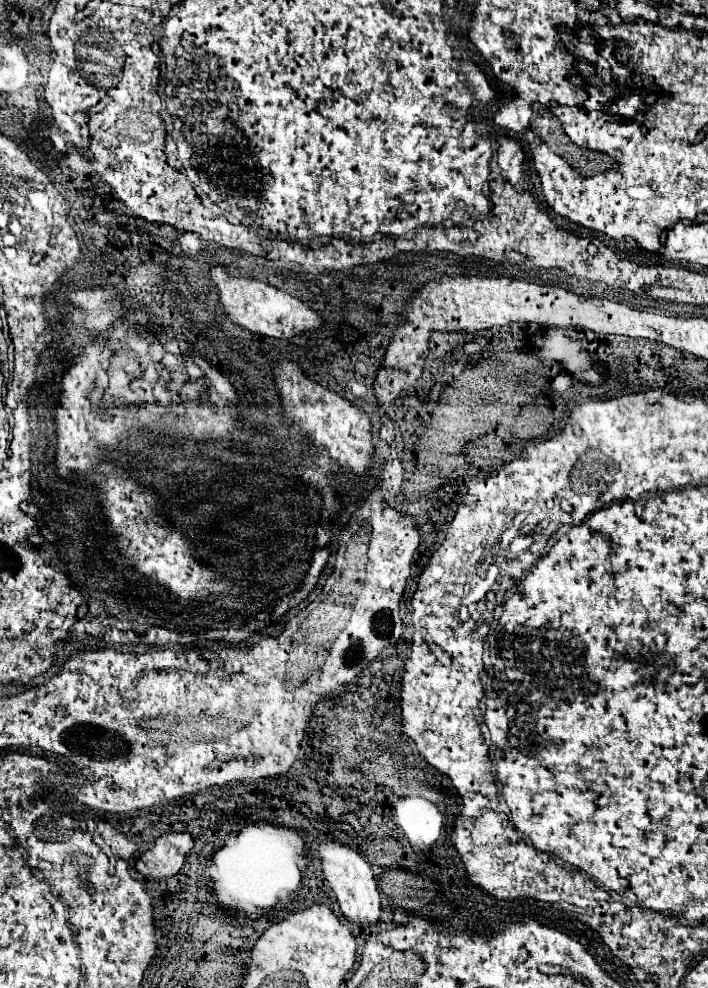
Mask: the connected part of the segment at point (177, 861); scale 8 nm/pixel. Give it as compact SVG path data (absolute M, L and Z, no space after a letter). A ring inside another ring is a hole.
M167 833L155 839L153 849L145 851L135 869L145 877L173 877L181 871L187 853L193 847L193 837L189 833Z

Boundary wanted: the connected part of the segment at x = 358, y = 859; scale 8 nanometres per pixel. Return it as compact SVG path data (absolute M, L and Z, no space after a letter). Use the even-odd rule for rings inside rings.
M325 841L319 845L319 853L321 853L321 865L323 865L323 875L329 881L329 887L333 889L341 915L351 923L351 925L359 925L363 927L373 927L377 923L381 923L381 897L377 891L377 883L373 877L373 871L369 867L369 863L365 863L365 859L335 841Z

